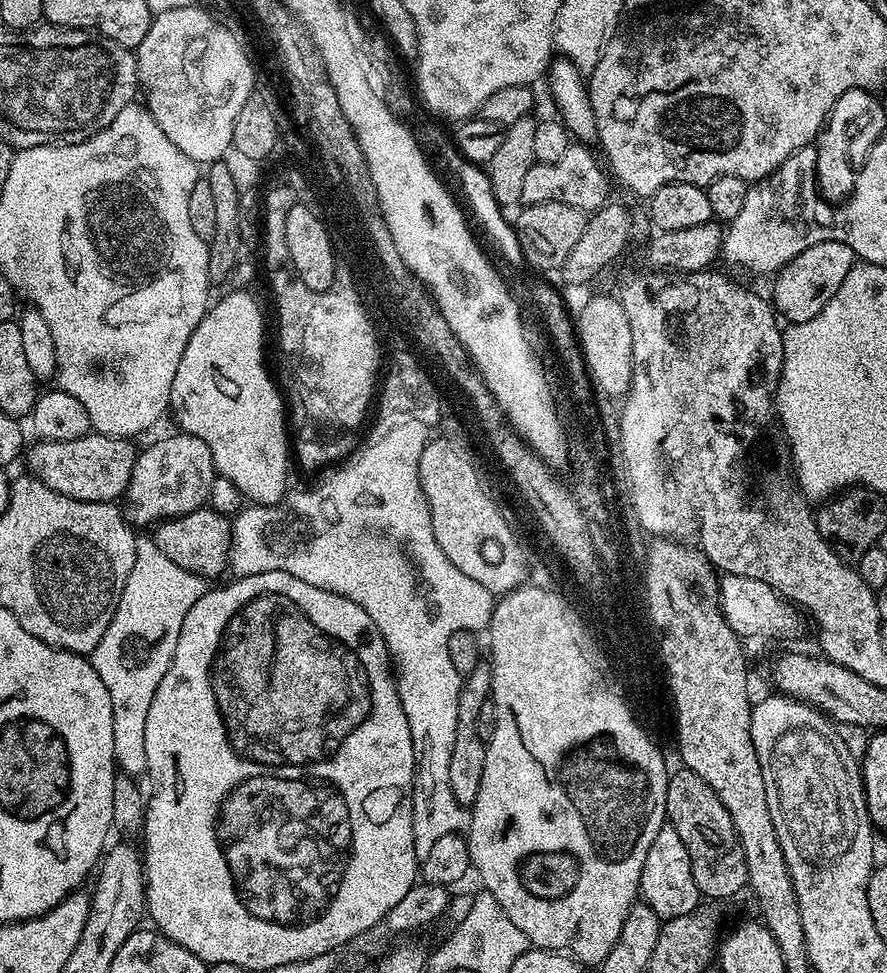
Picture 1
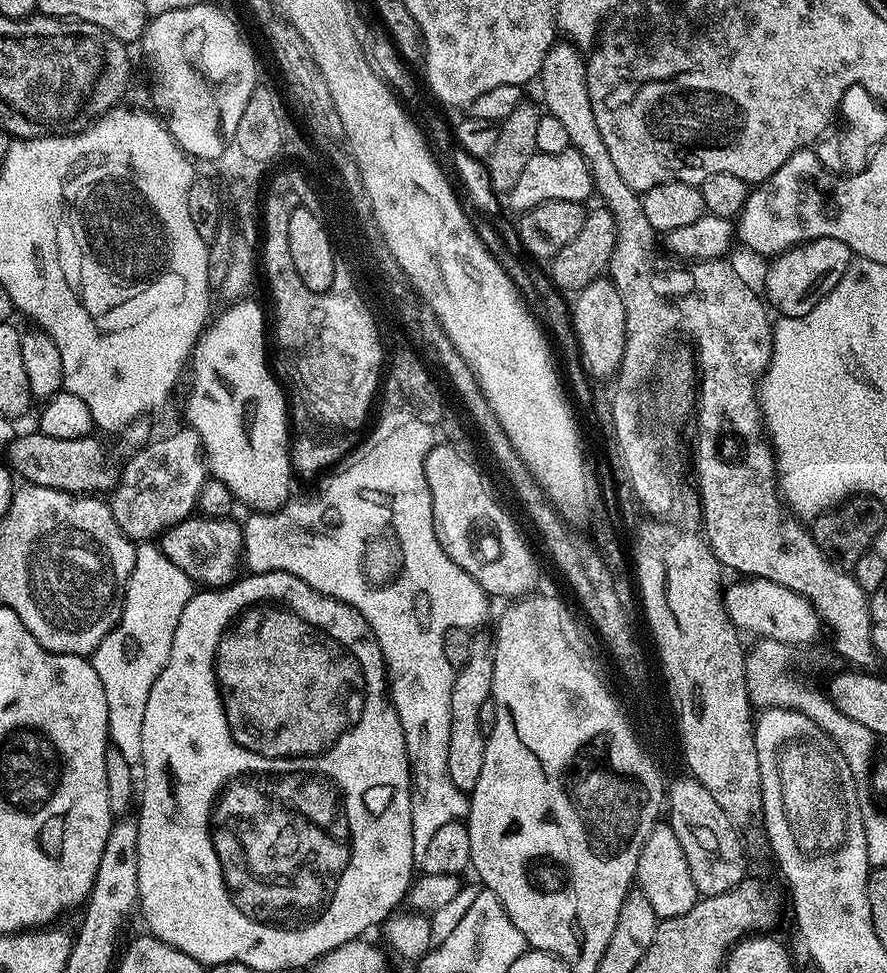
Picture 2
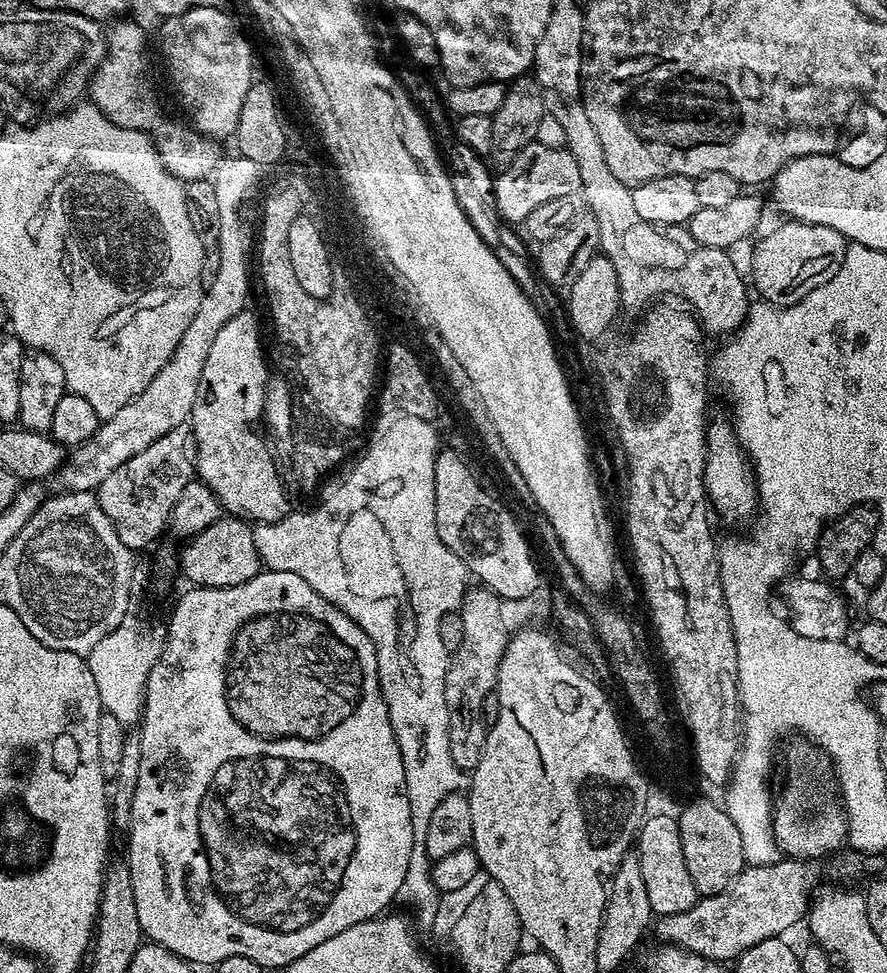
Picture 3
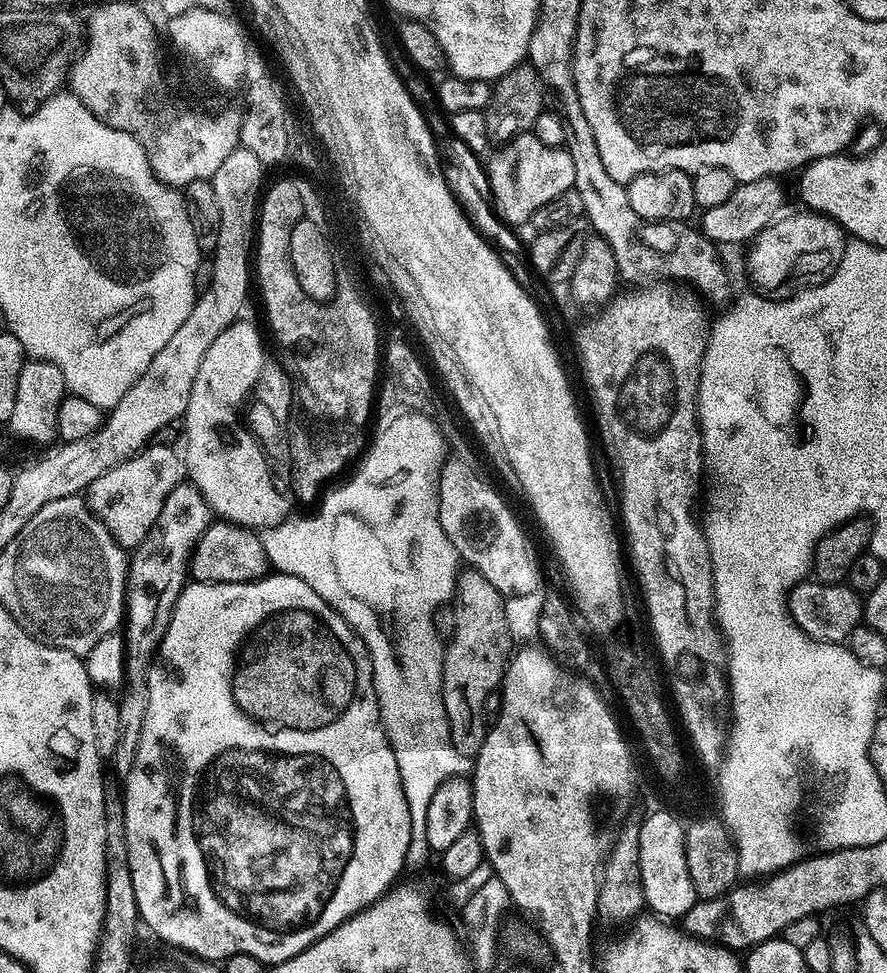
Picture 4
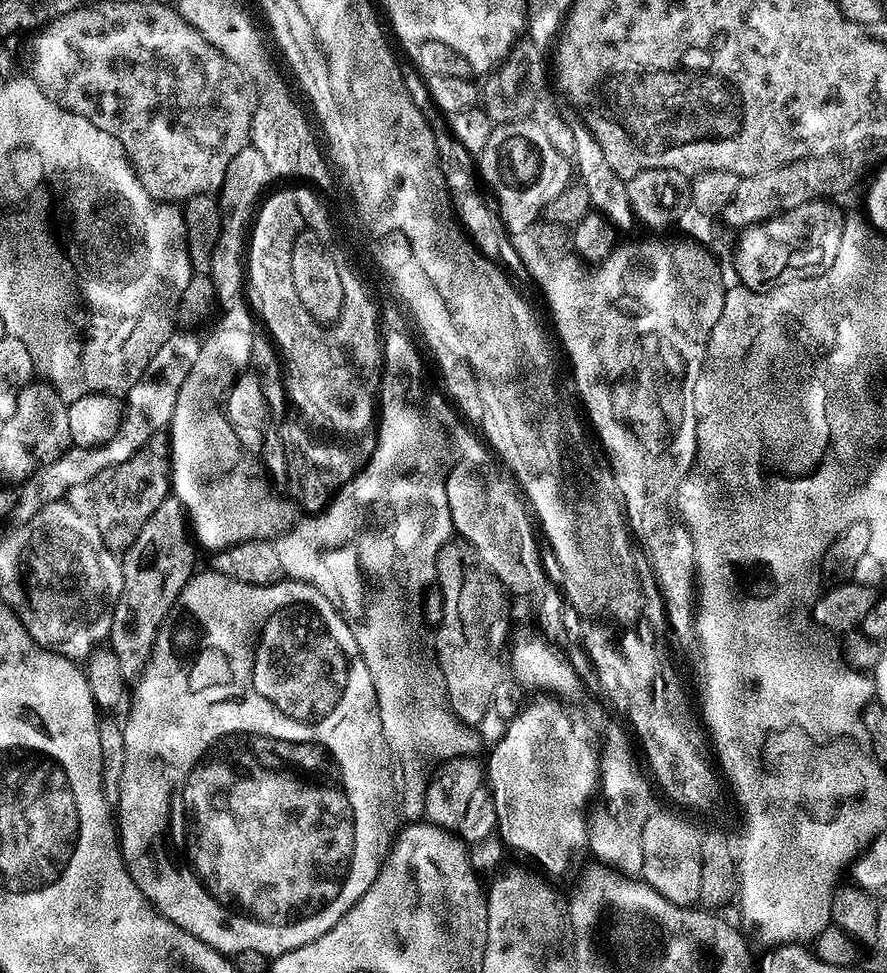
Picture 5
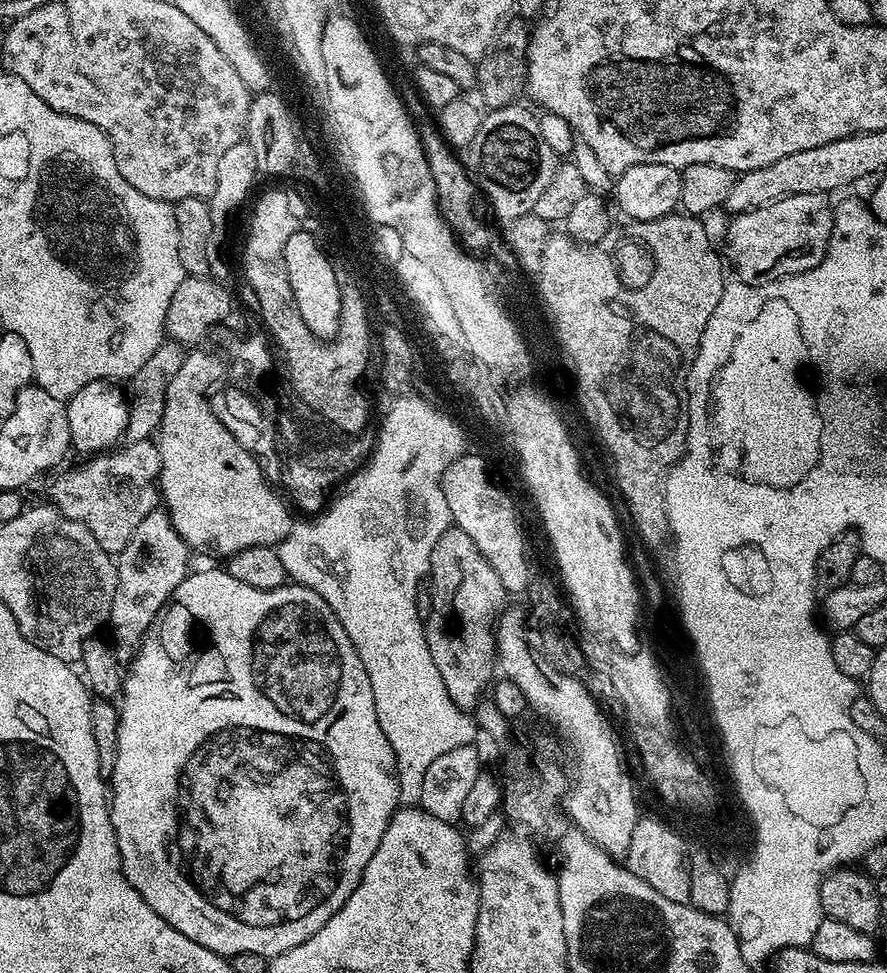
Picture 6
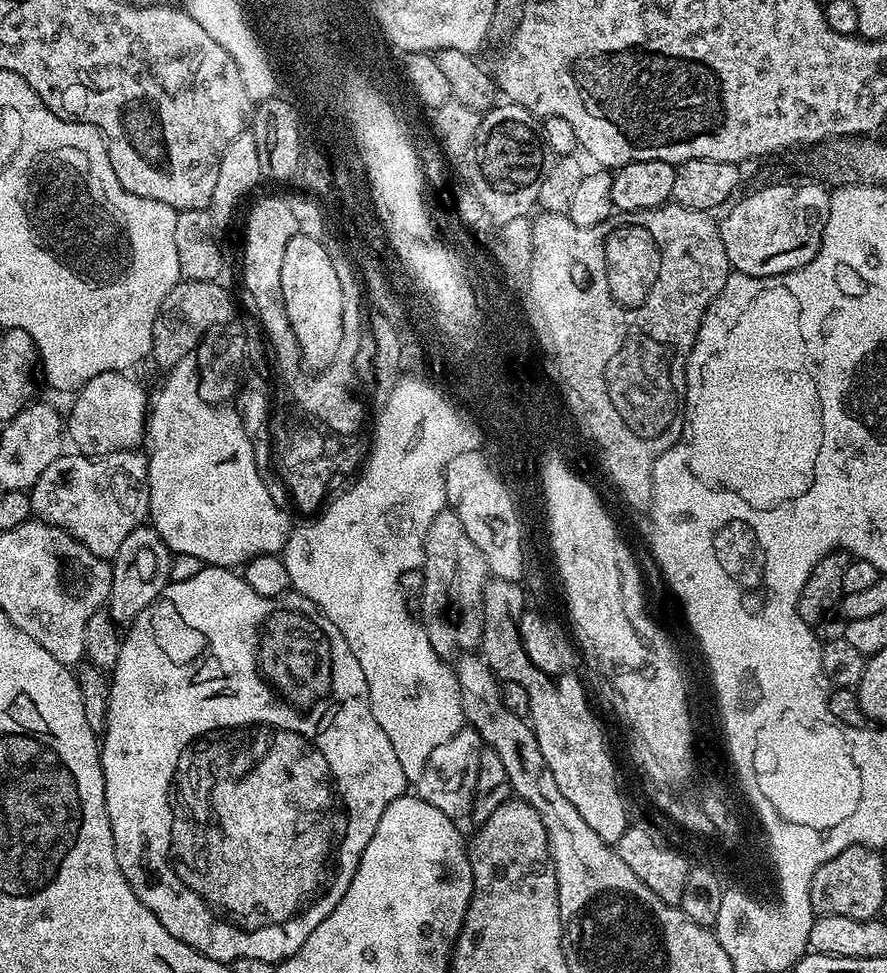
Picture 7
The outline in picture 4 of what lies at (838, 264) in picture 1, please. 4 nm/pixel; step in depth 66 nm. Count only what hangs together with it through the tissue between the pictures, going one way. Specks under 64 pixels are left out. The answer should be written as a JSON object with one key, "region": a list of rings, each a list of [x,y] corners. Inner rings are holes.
{"region":[[[811,210],[803,211],[796,212],[793,216],[784,214],[773,219],[751,241],[746,252],[747,279],[752,284],[756,283],[761,293],[780,294],[801,286],[821,284],[834,274],[844,253],[846,233],[829,216]]]}

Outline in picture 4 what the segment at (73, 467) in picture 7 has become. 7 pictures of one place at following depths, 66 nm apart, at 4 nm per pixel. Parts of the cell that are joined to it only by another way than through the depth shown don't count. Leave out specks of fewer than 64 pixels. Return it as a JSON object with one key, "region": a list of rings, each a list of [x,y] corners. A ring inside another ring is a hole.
{"region":[[[155,444],[137,452],[126,462],[106,470],[106,474],[102,474],[102,478],[94,478],[86,490],[88,509],[125,550],[135,550],[146,534],[150,534],[158,522],[158,514],[162,514],[162,502],[166,502],[166,494],[170,494],[170,490],[174,490],[174,486],[182,483],[186,476],[181,453],[164,444]]]}

